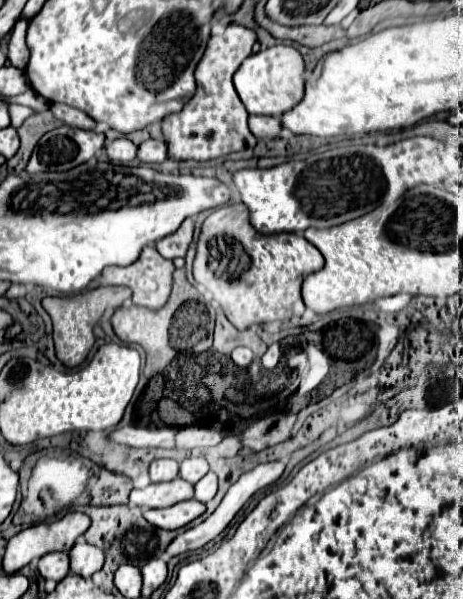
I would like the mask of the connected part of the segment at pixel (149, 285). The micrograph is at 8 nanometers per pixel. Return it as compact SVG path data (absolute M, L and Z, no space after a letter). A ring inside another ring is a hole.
M146 246L134 264L108 266L102 276L112 286L128 286L136 306L156 310L162 308L170 296L172 272L172 260L162 258L154 246Z

